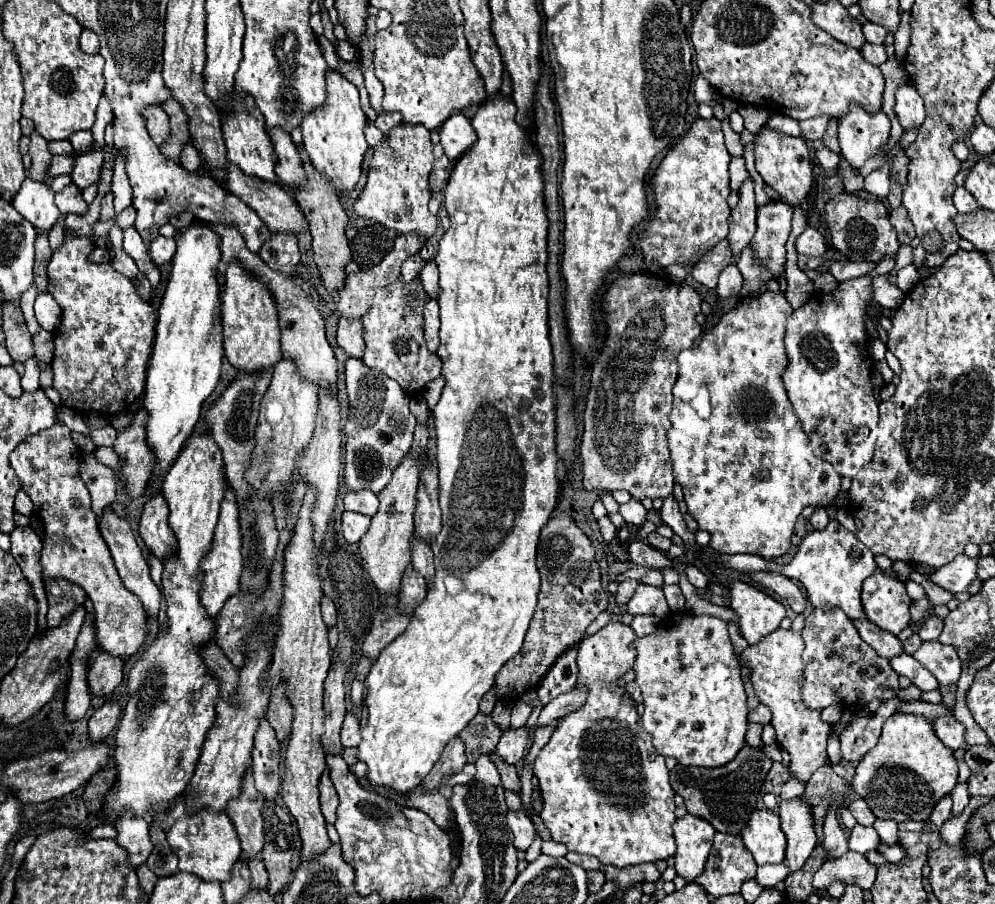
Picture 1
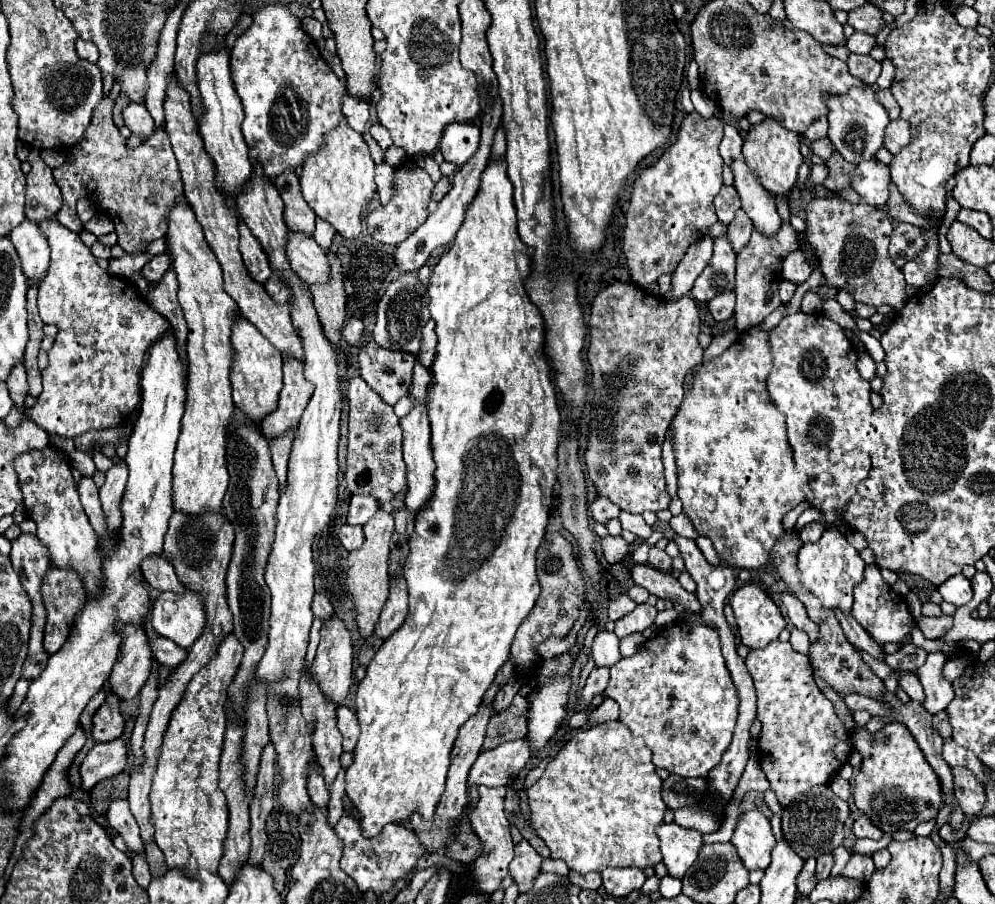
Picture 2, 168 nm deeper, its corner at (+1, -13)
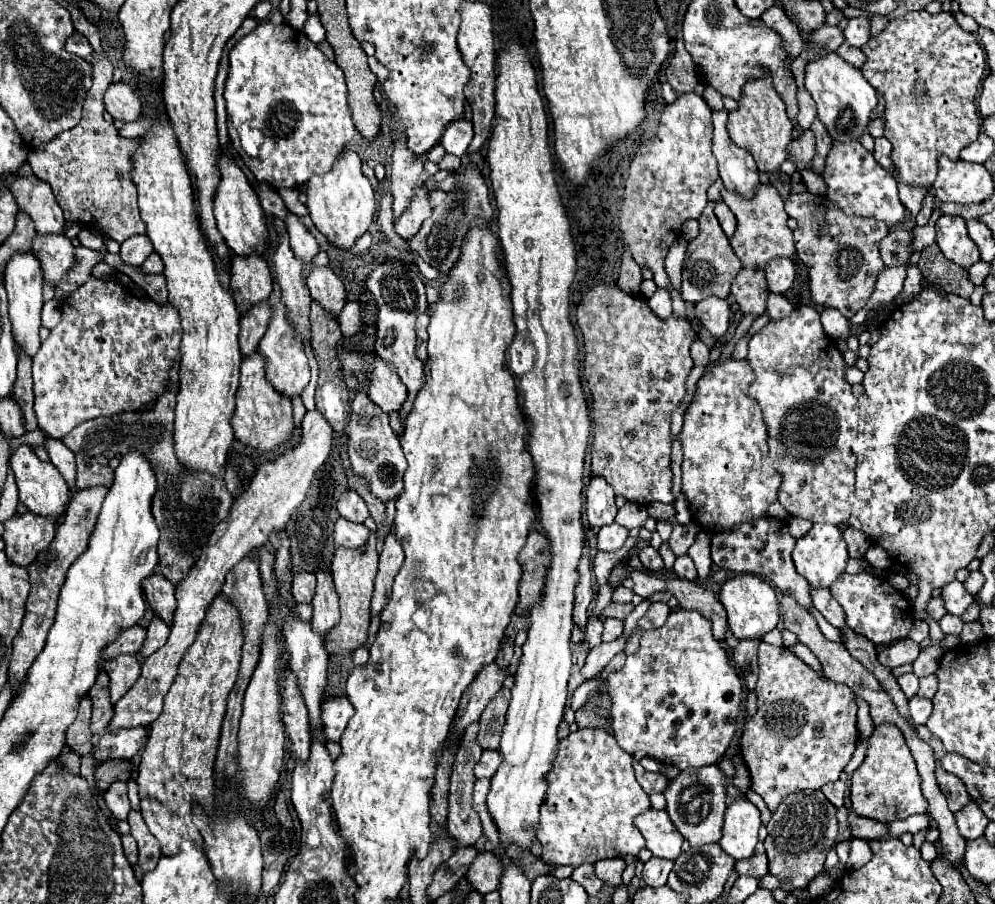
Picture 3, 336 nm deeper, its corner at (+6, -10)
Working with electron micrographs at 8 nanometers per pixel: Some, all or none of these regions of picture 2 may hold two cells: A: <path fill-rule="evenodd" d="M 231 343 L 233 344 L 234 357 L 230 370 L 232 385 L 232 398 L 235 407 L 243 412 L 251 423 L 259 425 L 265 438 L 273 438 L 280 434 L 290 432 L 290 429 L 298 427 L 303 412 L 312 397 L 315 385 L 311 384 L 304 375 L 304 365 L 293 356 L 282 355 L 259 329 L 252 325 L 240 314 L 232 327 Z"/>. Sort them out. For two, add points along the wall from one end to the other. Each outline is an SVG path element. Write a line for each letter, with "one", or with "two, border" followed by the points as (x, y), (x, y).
A: two, border (283, 355), (281, 357), (282, 386), (278, 393), (277, 403), (275, 408), (259, 424)

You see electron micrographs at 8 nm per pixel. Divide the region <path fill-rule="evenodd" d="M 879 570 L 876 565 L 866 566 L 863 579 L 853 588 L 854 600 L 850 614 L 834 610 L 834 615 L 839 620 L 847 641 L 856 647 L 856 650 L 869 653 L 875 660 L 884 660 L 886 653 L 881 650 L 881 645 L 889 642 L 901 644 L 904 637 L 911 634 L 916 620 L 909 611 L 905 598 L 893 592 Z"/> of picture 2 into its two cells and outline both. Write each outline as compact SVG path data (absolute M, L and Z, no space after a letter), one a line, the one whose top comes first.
M876 565L866 566L863 579L853 588L854 600L850 614L879 645L889 642L901 644L904 637L911 634L911 630L916 626L916 620L909 611L905 598L893 592L879 570Z
M834 610L834 615L839 620L847 641L853 647L856 647L856 650L869 653L869 655L875 657L875 660L885 659L886 653L883 653L881 650L881 645L871 638L869 633L863 629L862 625L855 620L855 617L852 617L851 614L840 612L840 610Z

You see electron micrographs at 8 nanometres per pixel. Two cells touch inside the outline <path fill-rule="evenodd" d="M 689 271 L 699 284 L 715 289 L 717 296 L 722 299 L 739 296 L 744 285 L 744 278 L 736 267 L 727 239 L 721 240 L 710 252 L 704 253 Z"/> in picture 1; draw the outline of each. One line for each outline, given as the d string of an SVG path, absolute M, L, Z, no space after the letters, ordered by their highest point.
M725 239L716 244L710 252L704 253L704 256L700 257L700 260L696 261L689 271L703 287L715 289L720 271L734 261L732 249L729 248L727 239Z
M734 261L720 271L715 291L718 297L727 299L731 296L739 296L743 285L744 278L741 275L740 269L736 267L736 262Z

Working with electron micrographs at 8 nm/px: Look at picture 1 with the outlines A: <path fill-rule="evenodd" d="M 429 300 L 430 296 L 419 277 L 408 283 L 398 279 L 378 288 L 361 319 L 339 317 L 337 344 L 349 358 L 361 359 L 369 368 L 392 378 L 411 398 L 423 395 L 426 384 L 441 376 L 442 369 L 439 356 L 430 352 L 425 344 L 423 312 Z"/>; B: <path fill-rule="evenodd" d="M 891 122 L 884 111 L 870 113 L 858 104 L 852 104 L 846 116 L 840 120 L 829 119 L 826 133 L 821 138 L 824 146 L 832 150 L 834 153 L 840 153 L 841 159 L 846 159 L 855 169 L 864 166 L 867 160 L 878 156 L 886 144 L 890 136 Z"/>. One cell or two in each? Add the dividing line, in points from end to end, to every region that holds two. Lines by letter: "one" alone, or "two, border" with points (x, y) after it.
A: two, border (361, 319), (364, 343), (361, 358)
B: two, border (839, 120), (837, 138), (840, 152)

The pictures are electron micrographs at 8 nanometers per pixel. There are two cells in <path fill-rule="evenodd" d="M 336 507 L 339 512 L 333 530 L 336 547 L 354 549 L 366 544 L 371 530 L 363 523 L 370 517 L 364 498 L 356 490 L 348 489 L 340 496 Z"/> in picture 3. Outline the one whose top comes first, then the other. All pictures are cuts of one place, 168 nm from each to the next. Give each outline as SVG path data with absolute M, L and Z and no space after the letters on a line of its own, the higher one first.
M348 489L340 496L336 507L339 517L346 518L350 522L363 523L370 517L368 506L362 498L356 493L356 490Z
M338 517L333 530L333 537L336 547L359 548L368 541L371 530L364 526L364 523L355 523Z

